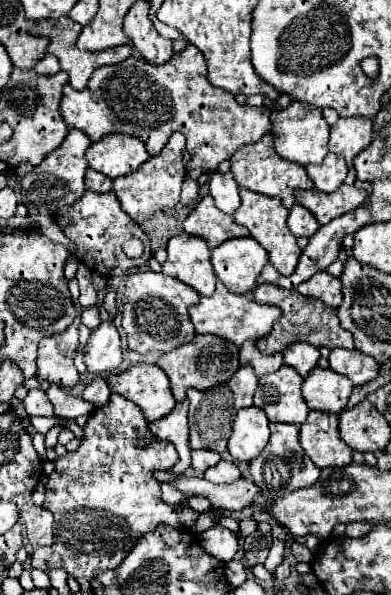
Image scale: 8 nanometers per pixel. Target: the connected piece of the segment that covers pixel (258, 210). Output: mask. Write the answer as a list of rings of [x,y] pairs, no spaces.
[[[240,189],[240,197],[242,197],[242,205],[234,213],[234,221],[248,227],[250,237],[254,237],[268,251],[268,261],[280,275],[292,275],[302,251],[296,245],[296,237],[290,233],[290,229],[286,225],[290,211],[280,203],[280,199],[260,195],[260,193],[254,193],[250,189]]]

